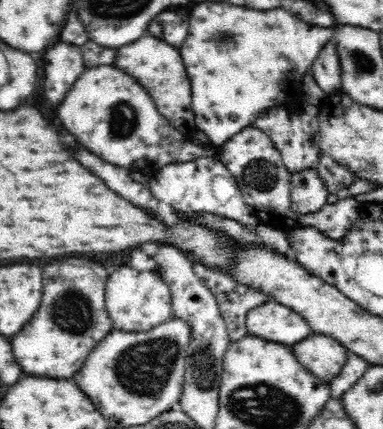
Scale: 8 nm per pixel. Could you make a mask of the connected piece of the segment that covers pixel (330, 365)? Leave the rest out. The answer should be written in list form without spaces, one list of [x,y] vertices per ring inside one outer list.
[[[313,333],[294,343],[292,352],[309,373],[329,385],[345,365],[349,350],[334,337]]]

